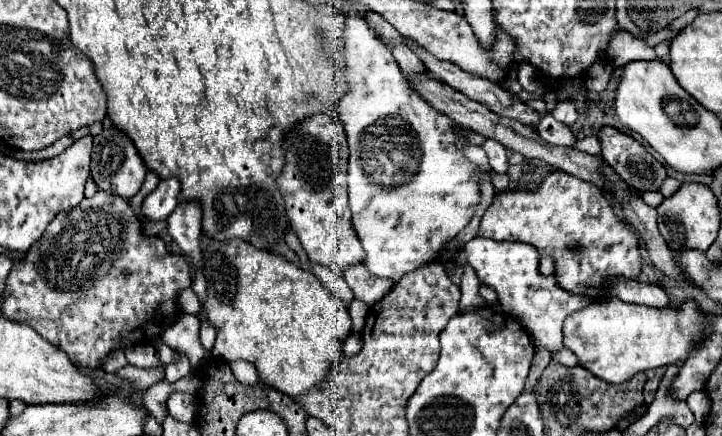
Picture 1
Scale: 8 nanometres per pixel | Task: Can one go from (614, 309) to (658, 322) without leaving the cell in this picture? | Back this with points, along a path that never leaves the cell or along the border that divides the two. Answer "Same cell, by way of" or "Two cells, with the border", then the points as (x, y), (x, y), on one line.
Same cell, by way of (631, 328)

